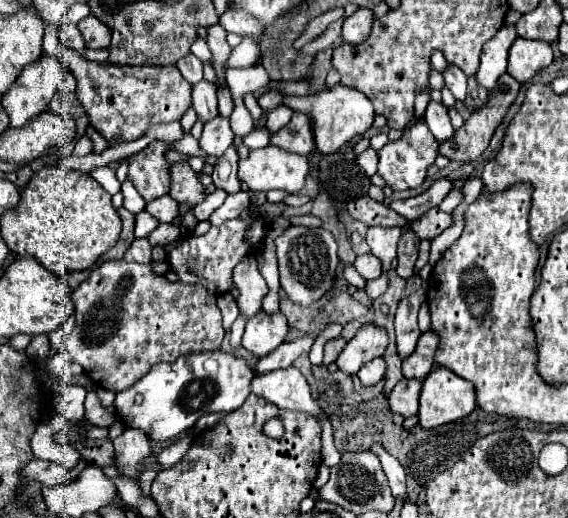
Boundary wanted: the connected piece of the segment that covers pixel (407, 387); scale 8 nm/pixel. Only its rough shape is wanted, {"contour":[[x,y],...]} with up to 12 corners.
{"contour":[[421,380],[397,382],[387,398],[403,418],[419,408]]}

